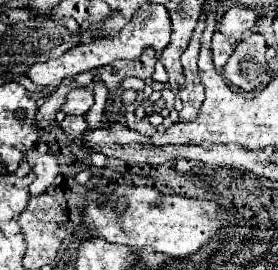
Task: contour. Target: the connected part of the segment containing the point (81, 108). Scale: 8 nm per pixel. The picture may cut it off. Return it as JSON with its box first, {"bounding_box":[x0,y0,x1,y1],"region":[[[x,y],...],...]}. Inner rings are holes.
{"bounding_box":[60,89,94,115],"region":[[[74,89],[68,93],[66,97],[66,105],[62,105],[60,113],[62,115],[86,115],[88,109],[94,103],[94,93],[90,89]]]}

